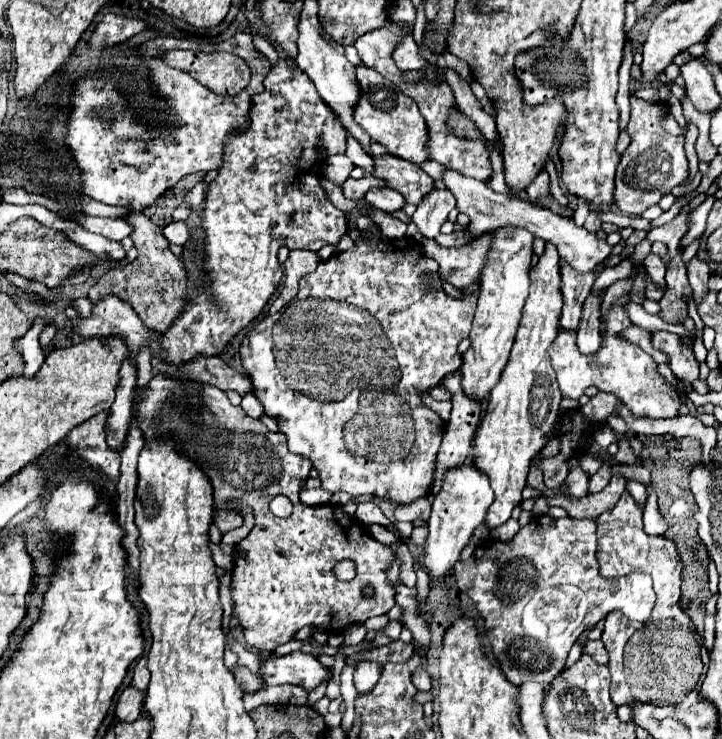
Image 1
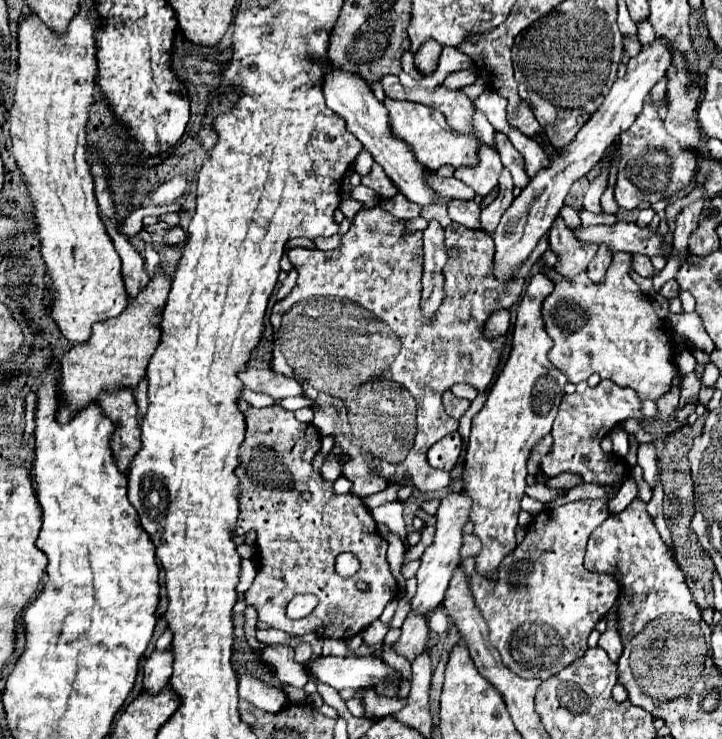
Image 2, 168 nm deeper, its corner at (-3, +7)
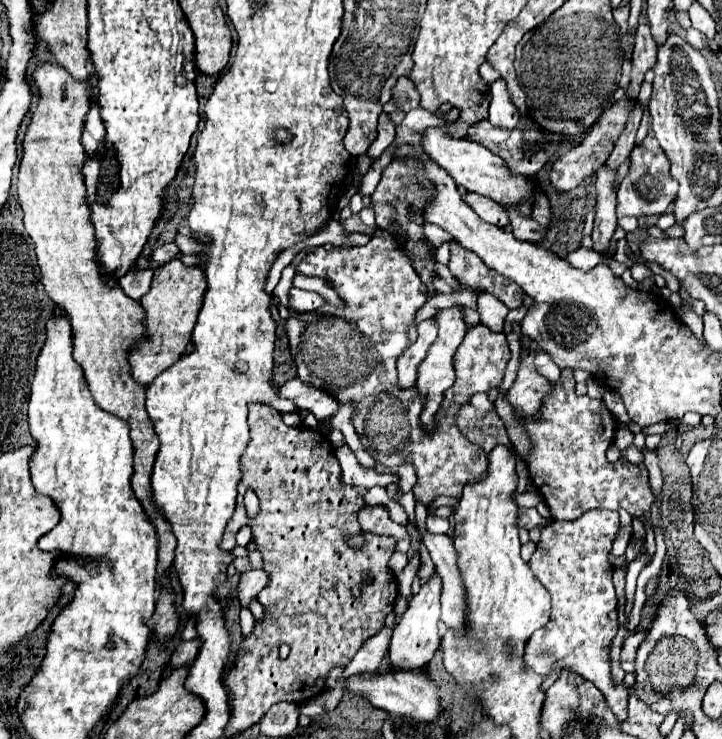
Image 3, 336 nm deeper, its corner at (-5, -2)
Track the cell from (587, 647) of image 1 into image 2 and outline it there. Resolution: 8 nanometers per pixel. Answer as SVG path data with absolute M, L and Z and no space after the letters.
M610 617L606 633L600 637L600 647L608 653L610 661L618 661L622 651L624 651L624 643L622 643L622 637L618 633L618 621L614 617Z

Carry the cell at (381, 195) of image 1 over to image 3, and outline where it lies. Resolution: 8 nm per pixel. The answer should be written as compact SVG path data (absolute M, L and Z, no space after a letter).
M424 222L422 224L422 232L424 232L424 238L432 244L432 246L440 246L442 242L452 242L450 234L444 234L444 230L440 230L440 226L436 224L430 224L430 222Z

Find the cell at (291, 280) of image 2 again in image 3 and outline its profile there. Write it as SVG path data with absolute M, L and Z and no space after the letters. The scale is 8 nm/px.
M290 288L288 300L290 300L290 310L298 310L298 312L316 310L318 306L324 304L324 298L320 294L306 292L306 290L300 290L300 288Z

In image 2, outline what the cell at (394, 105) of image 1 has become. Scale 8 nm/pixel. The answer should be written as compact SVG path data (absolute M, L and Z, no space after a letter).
M388 97L384 101L384 105L390 111L392 133L396 137L400 137L402 141L410 143L418 161L424 163L430 171L438 171L442 165L450 165L454 169L478 165L478 141L476 141L476 137L474 135L462 135L462 133L450 129L450 125L442 117L442 113L438 113L432 107L426 107L422 103L394 101Z

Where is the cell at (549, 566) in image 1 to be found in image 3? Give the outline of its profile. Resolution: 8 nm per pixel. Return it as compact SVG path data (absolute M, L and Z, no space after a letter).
M588 510L578 520L554 520L542 528L540 542L528 562L536 580L552 594L550 622L536 630L524 646L522 662L528 670L550 676L554 672L574 672L594 682L606 696L616 718L624 720L628 706L628 692L624 684L614 684L610 676L610 642L618 630L608 614L616 610L616 590L612 584L612 566L608 554L618 532L618 512Z

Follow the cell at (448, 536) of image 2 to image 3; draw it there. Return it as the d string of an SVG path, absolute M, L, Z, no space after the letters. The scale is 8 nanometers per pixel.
M438 572L430 576L428 582L420 586L420 592L412 596L410 608L404 612L402 620L392 632L390 638L390 660L396 670L420 670L424 668L434 652L440 648L440 594L442 594L442 578Z

